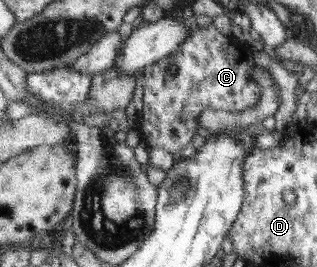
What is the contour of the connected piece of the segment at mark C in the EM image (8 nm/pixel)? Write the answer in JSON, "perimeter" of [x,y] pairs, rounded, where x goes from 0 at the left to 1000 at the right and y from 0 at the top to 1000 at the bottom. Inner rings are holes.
{"perimeter":[[[675,94],[599,112],[558,191],[470,247],[448,277],[454,393],[435,461],[454,528],[562,584],[593,536],[606,536],[631,476],[625,438],[644,408],[770,416],[801,404],[826,363],[826,333],[795,296],[808,243],[789,172],[732,131],[700,131]],[[533,243],[562,251],[552,288],[530,281],[524,251]]]}

